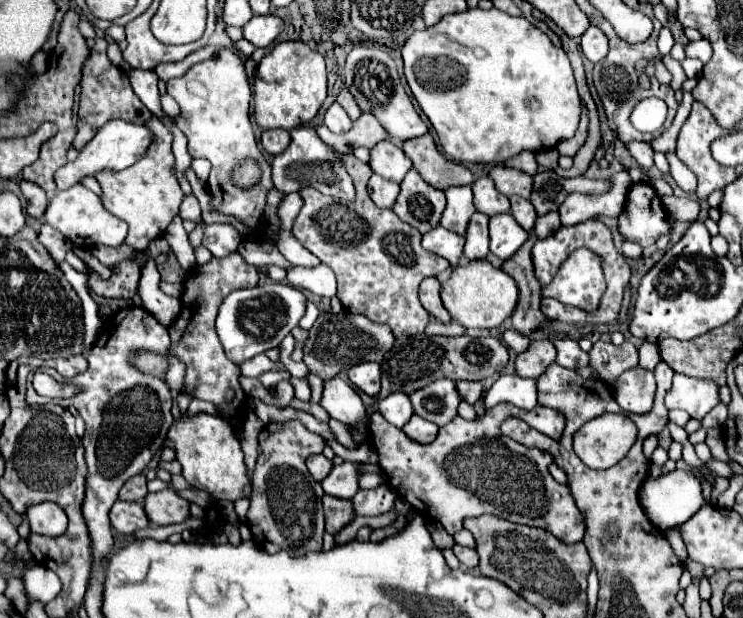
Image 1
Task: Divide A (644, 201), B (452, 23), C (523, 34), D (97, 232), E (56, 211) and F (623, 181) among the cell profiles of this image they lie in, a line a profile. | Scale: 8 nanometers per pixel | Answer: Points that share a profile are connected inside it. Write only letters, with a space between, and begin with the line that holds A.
A
B C
D E
F

